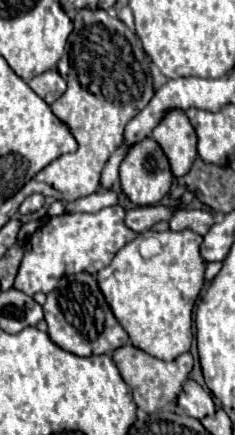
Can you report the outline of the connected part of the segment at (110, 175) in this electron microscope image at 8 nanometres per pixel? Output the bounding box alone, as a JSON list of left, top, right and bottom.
[101,148,127,188]

